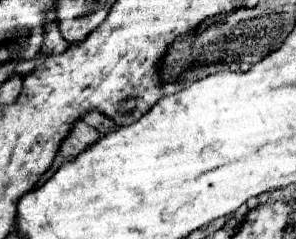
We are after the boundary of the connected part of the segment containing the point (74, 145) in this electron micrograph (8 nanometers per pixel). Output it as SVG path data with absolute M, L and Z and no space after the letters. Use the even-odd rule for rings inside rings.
M78 119L72 125L72 131L64 137L64 143L60 145L60 155L70 159L74 155L78 155L80 151L84 151L90 143L94 143L98 139L98 131L94 127L90 127L88 123L84 123L82 119Z

